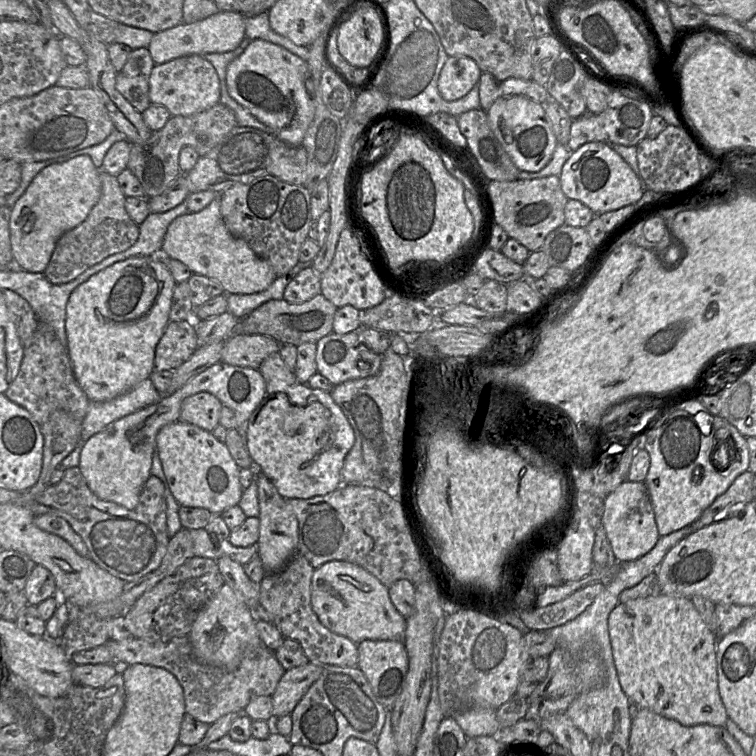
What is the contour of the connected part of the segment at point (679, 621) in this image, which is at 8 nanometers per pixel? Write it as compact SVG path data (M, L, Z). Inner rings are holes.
M661 594L655 597L638 598L634 600L629 600L627 602L620 602L609 615L608 629L619 682L624 693L628 696L631 703L636 704L641 709L649 709L665 718L675 720L683 726L708 724L712 726L725 727L726 721L728 720L728 715L720 697L718 688L718 638L716 634L712 630L710 630L708 625L704 622L701 615L695 608L691 598Z

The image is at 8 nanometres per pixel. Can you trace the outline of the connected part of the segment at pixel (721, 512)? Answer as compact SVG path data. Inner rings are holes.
M749 470L740 474L729 488L714 502L706 508L701 516L689 527L693 527L693 532L707 527L713 523L737 516L753 497L752 483L755 474Z

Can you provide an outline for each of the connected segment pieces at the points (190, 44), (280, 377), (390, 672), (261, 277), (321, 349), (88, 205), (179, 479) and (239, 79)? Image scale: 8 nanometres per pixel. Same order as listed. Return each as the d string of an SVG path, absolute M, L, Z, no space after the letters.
M218 12L192 24L180 23L155 33L147 48L156 65L188 55L225 53L236 49L245 37L246 16L238 12Z
M278 352L269 354L261 363L258 370L266 384L266 395L282 392L299 383L294 371L290 370Z
M364 640L357 644L357 667L369 682L378 702L391 711L408 672L402 640Z
M218 195L201 211L176 217L167 228L161 253L183 262L193 274L218 281L226 294L253 294L266 290L277 277L273 267L257 256L245 240L230 233L220 208Z
M357 331L345 334L330 332L316 342L317 373L327 378L332 385L338 385L348 380L365 378L378 373L381 365L381 355L360 343Z
M88 155L53 164L41 170L11 208L10 241L16 267L43 273L59 238L80 225L101 196L100 169Z
M177 420L163 426L156 435L156 452L170 491L180 506L204 508L213 515L221 515L226 509L236 506L242 496L240 468L233 460L226 445L218 441L209 431L193 424Z
M255 39L250 41L243 53L228 65L226 70L227 90L236 102L271 128L273 135L289 145L301 146L315 113L313 102L305 87L307 70L307 62L285 48L265 40Z

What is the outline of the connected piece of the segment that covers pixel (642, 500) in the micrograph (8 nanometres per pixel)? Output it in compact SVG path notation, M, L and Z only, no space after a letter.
M625 480L604 499L602 524L619 562L637 560L649 553L660 539L654 510L644 482Z

